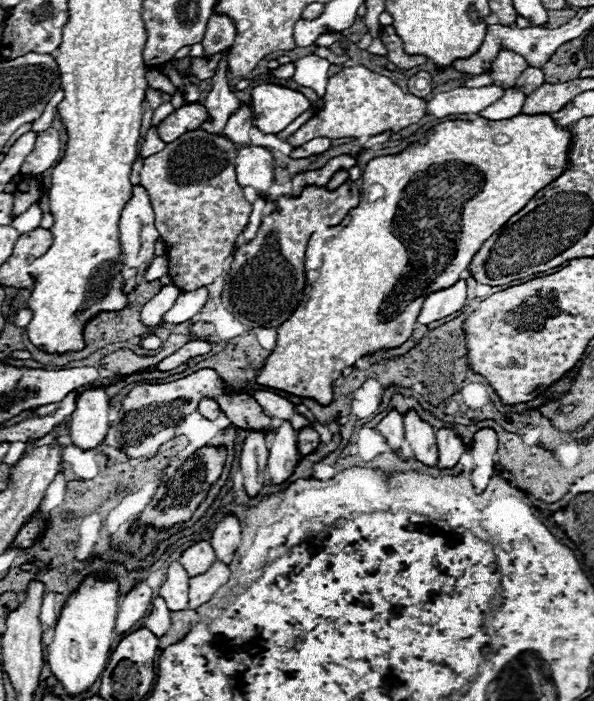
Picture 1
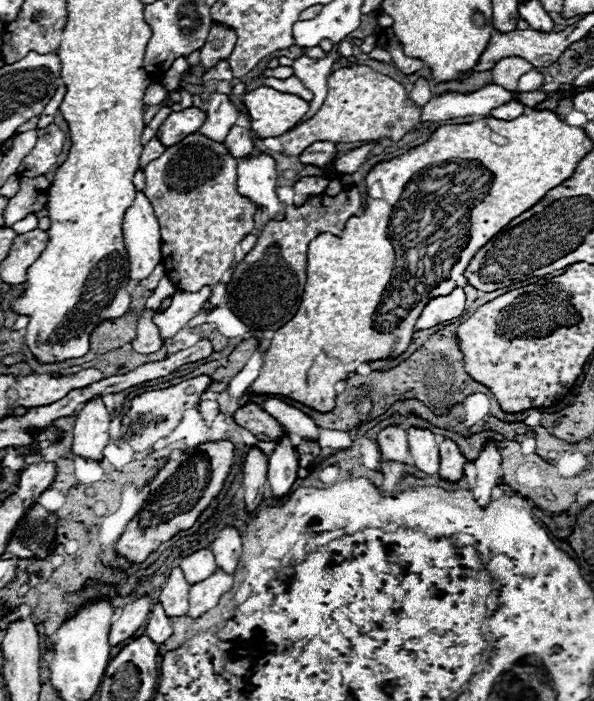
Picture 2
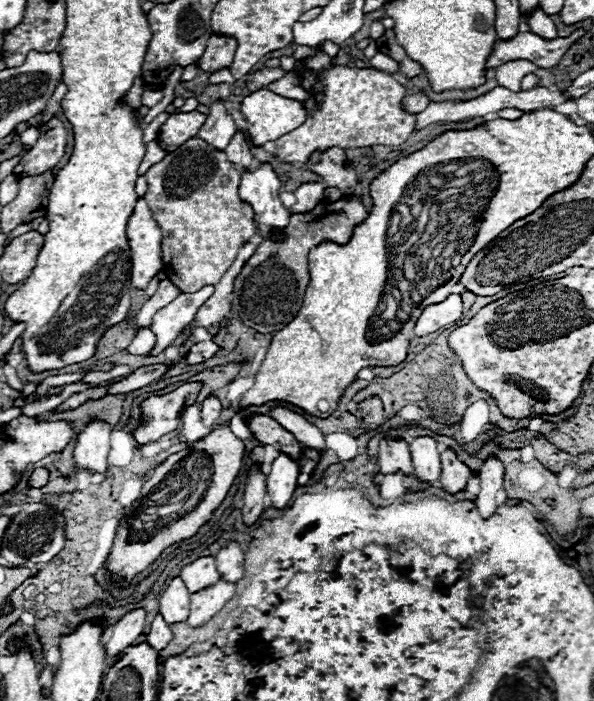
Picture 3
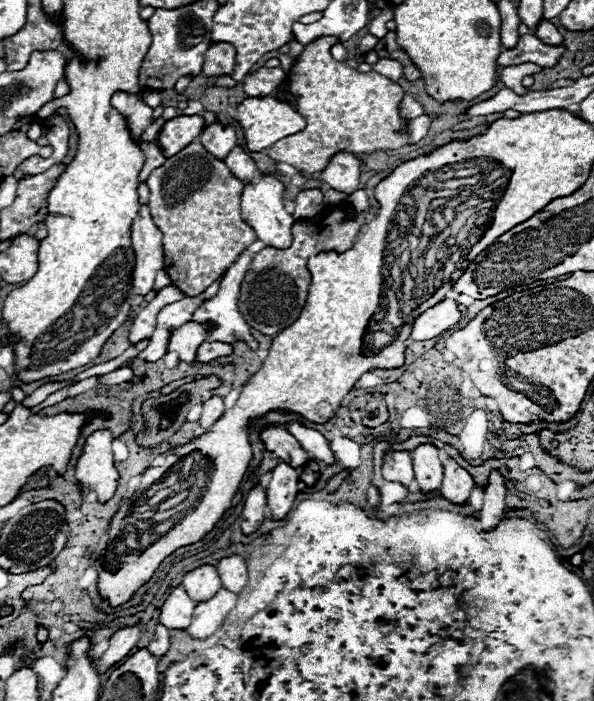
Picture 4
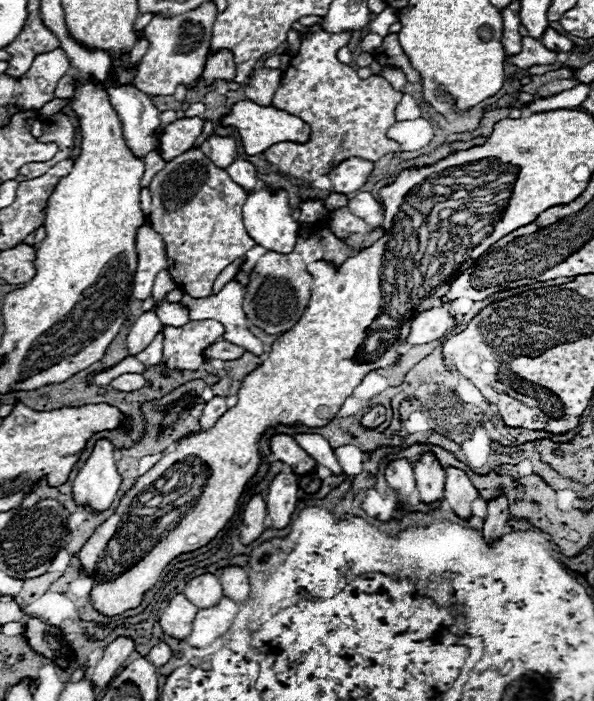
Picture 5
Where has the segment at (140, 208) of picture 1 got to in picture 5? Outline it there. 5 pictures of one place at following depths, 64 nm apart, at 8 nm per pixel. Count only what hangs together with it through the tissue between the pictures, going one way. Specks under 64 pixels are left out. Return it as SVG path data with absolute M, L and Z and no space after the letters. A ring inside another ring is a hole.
M144 214L144 226L136 230L136 252L138 252L138 268L134 274L132 294L138 300L146 300L152 292L156 274L168 268L162 236L150 226L146 214Z

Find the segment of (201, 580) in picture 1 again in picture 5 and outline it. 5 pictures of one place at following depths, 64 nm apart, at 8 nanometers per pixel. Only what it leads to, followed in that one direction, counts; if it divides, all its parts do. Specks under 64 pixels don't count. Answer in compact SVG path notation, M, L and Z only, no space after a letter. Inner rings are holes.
M222 596L220 602L212 608L198 610L194 628L188 638L190 644L198 648L208 646L212 640L222 636L230 628L236 612L238 612L238 604L234 600L228 600L228 596Z

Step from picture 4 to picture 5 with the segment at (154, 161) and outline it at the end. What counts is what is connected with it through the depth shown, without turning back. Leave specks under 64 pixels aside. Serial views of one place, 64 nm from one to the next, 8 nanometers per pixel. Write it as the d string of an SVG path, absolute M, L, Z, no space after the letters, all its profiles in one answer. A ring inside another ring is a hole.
M158 150L148 152L148 156L144 158L144 162L146 162L146 172L144 172L144 176L142 176L142 186L148 186L150 180L152 180L152 176L154 176L156 172L160 172L166 162L162 160L162 156L160 156Z

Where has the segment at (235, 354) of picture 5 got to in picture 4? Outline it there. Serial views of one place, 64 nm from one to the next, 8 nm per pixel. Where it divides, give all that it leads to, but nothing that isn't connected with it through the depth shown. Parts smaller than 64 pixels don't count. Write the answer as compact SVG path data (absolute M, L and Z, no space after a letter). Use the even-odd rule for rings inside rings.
M204 342L204 344L200 344L200 348L196 352L196 362L210 362L214 358L228 356L230 352L232 352L232 348L224 342Z

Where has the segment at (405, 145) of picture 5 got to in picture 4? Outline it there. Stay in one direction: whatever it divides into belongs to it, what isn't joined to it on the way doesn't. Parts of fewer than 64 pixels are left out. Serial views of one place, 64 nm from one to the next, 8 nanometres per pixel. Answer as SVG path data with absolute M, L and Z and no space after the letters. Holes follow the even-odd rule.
M422 114L422 116L414 118L410 122L410 138L408 138L408 142L418 142L420 138L424 138L428 128L430 128L430 122L432 122L432 118L428 114Z

